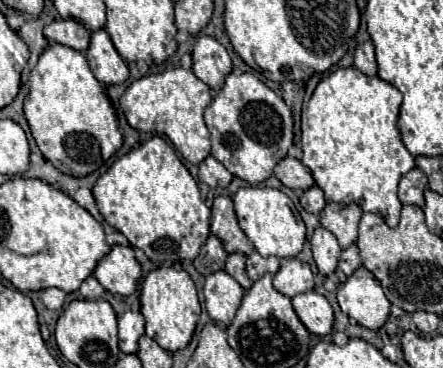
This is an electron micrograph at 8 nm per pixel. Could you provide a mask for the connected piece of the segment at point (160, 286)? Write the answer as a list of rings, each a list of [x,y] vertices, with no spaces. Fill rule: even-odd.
[[[156,268],[142,282],[140,310],[146,318],[146,334],[158,342],[160,348],[176,352],[186,348],[192,340],[194,328],[200,318],[200,302],[192,278],[184,270]]]

